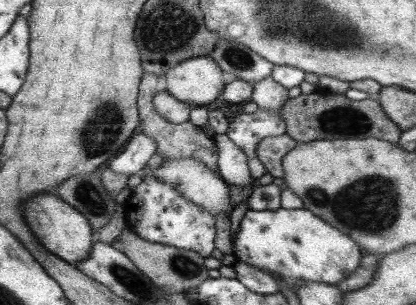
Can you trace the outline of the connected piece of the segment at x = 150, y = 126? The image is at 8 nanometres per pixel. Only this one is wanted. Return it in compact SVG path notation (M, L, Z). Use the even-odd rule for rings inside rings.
M143 72L142 78L139 81L137 89L139 127L137 128L137 132L143 133L153 141L156 155L161 155L163 160L170 161L171 159L186 159L189 157L203 163L210 171L218 175L218 152L213 138L206 136L201 128L192 125L189 121L173 124L166 121L166 119L154 111L152 100L156 93L156 81L158 81L158 77L146 72Z

